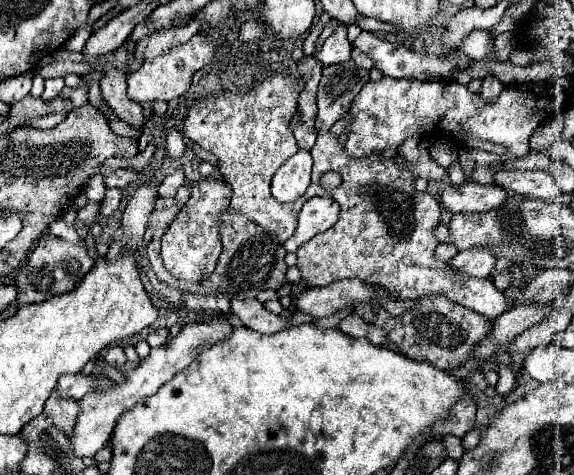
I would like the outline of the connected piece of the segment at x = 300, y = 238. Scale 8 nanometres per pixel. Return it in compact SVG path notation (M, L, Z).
M311 198L305 202L299 214L299 226L295 234L283 244L287 252L295 252L301 244L333 226L339 216L339 204L331 198Z

